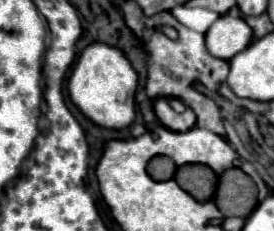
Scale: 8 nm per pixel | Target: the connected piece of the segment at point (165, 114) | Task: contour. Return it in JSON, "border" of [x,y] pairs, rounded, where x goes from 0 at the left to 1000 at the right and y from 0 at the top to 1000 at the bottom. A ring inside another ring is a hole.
{"border":[[[602,420],[566,429],[558,463],[566,463],[573,515],[624,567],[690,567],[690,550],[712,550],[719,515],[712,515],[704,472],[690,472],[690,463],[668,489],[639,489],[617,455],[617,429],[602,429]]]}

